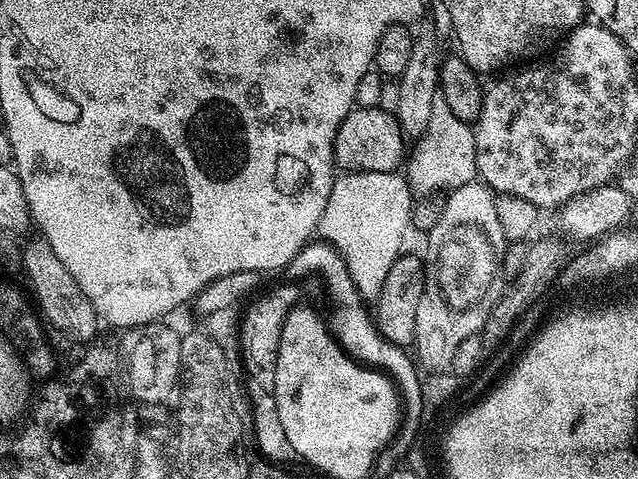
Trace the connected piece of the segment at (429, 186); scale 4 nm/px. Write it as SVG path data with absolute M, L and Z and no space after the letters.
M441 95L432 99L428 123L417 141L418 147L414 155L412 153L408 159L410 173L405 174L406 183L415 198L423 199L441 194L443 191L453 191L465 185L475 184L478 168L474 130L467 122L456 119L456 115L452 115L452 110L448 107L448 103L444 103Z

